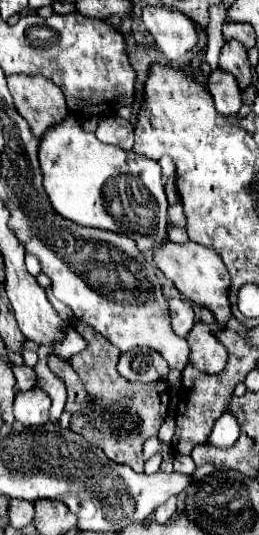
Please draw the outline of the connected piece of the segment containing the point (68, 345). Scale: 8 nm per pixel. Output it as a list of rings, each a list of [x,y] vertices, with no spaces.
[[[70,327],[68,329],[68,335],[66,335],[66,339],[56,347],[56,351],[52,351],[54,355],[58,355],[60,359],[70,359],[72,355],[76,355],[76,353],[80,353],[84,347],[88,345],[88,341],[74,329],[74,327]]]

